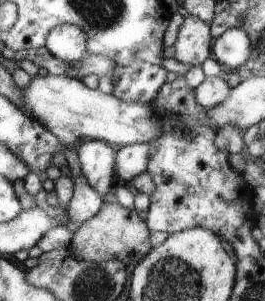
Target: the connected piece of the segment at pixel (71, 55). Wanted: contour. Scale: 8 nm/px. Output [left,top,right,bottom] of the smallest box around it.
[46,24,88,63]

